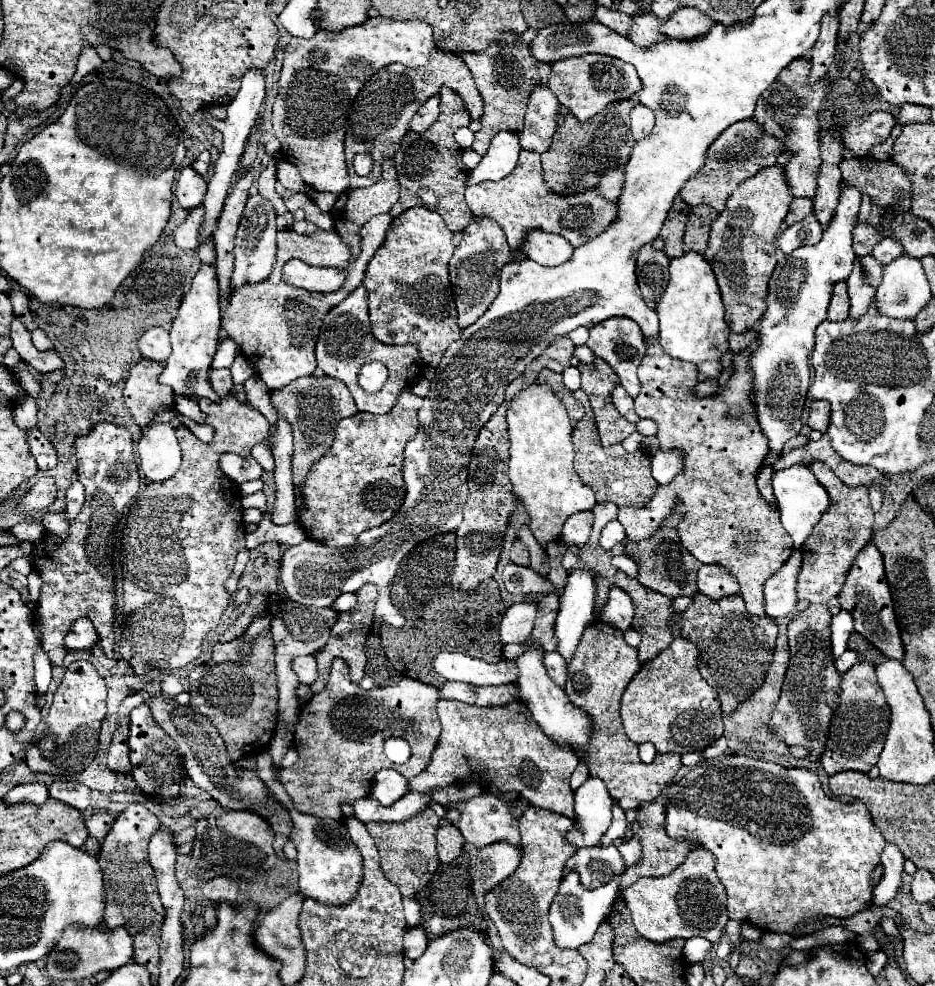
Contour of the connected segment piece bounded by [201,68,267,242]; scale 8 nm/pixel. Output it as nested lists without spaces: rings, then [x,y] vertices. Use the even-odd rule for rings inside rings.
[[[251,68],[247,70],[247,74],[243,76],[241,80],[241,88],[237,92],[237,96],[233,98],[233,102],[227,106],[227,120],[223,122],[217,122],[213,120],[211,116],[205,116],[205,120],[223,134],[223,150],[221,150],[221,156],[215,164],[215,174],[211,176],[209,180],[209,188],[207,188],[207,194],[205,194],[205,200],[203,200],[203,206],[205,206],[205,222],[203,222],[203,228],[201,228],[201,242],[205,242],[207,236],[211,236],[217,228],[217,218],[219,218],[219,212],[223,208],[223,202],[227,198],[227,190],[231,186],[231,180],[233,180],[233,174],[239,170],[239,158],[243,154],[243,146],[245,146],[245,140],[247,136],[251,134],[251,128],[255,126],[255,120],[259,116],[259,108],[263,104],[263,98],[265,98],[265,92],[267,92],[267,84],[265,84],[265,72],[261,68]]]

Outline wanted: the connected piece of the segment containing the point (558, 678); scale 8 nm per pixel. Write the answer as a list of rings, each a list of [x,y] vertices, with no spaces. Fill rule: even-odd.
[[[557,651],[546,652],[543,661],[549,676],[553,678],[553,682],[557,682],[557,686],[563,688],[565,680],[567,680],[567,662],[557,654]]]

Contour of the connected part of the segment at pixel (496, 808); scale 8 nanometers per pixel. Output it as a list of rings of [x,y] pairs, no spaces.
[[[490,792],[488,798],[475,796],[467,800],[457,826],[463,838],[477,848],[489,846],[493,842],[509,842],[521,848],[519,820],[513,816],[513,804]]]

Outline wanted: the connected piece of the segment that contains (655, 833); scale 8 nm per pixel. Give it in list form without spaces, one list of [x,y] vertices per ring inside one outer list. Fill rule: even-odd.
[[[651,802],[649,806],[639,808],[637,822],[641,824],[637,836],[641,838],[643,856],[641,856],[641,860],[639,860],[635,866],[631,866],[631,868],[627,868],[627,870],[623,872],[617,895],[617,898],[620,900],[622,899],[624,890],[627,890],[633,882],[637,882],[641,876],[665,876],[665,874],[673,872],[673,870],[687,858],[687,854],[689,854],[691,848],[693,848],[691,842],[677,842],[677,838],[673,840],[673,838],[669,838],[669,836],[665,834],[665,806],[661,806],[661,804],[657,804],[657,802]]]

